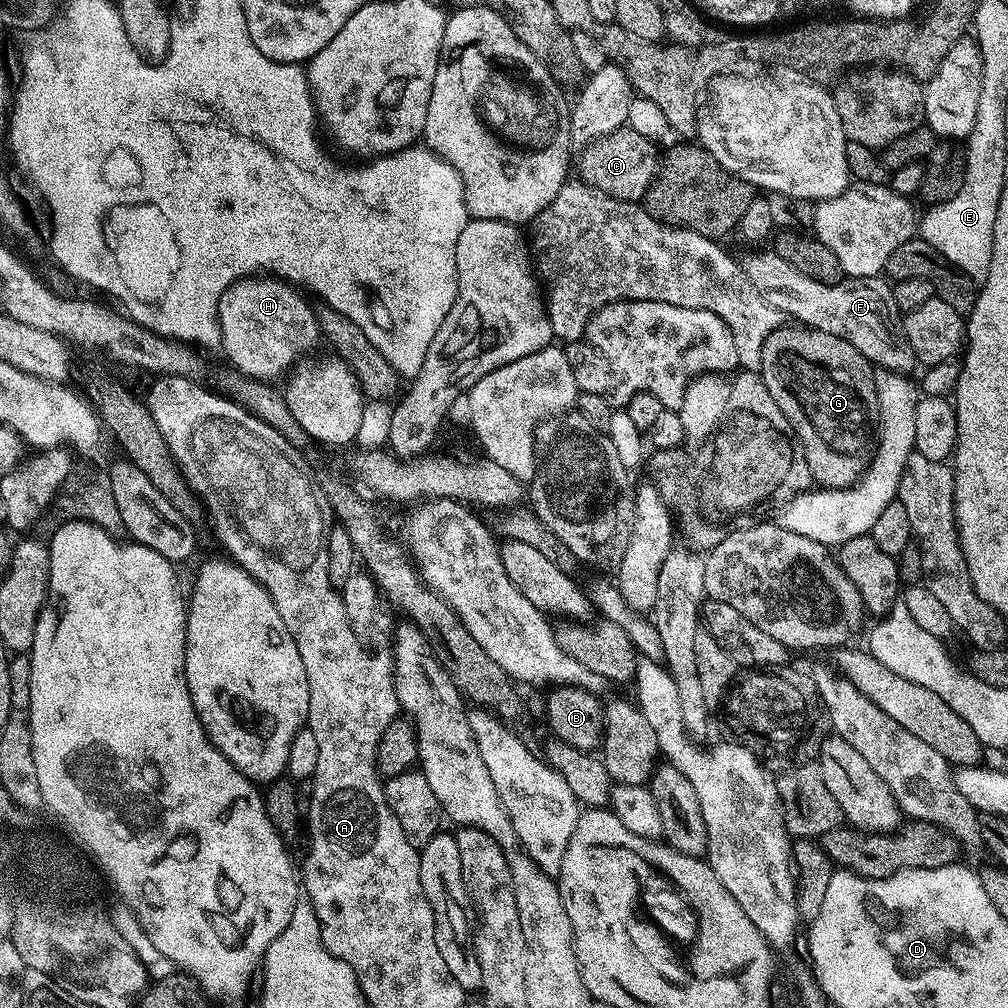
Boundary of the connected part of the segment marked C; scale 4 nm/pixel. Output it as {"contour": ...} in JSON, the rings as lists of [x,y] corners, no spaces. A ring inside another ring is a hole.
{"contour":[[[616,126],[612,132],[596,139],[589,139],[584,145],[584,153],[579,153],[579,179],[593,192],[608,196],[612,200],[640,202],[644,191],[655,176],[658,167],[657,145],[629,126]]]}

